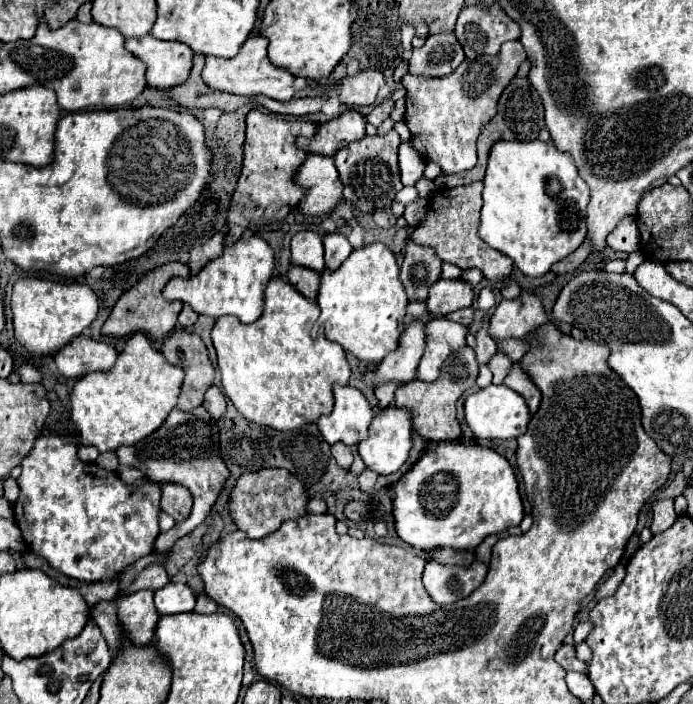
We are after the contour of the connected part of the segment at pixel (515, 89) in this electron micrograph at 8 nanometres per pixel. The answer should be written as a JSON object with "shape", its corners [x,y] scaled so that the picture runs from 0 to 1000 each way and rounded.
{"shape":[[[742,111],[736,116],[736,122],[724,131],[722,145],[719,145],[719,162],[707,170],[707,176],[698,179],[701,185],[696,185],[693,196],[690,196],[690,233],[681,241],[672,241],[667,247],[655,247],[655,250],[638,250],[638,259],[629,259],[632,267],[655,267],[655,264],[667,264],[667,261],[681,261],[687,256],[696,256],[701,247],[701,230],[704,230],[704,216],[710,210],[713,202],[719,199],[753,199],[753,202],[765,202],[776,196],[776,188],[785,182],[785,151],[779,145],[779,136],[773,134],[773,128],[768,125],[762,111]]]}

